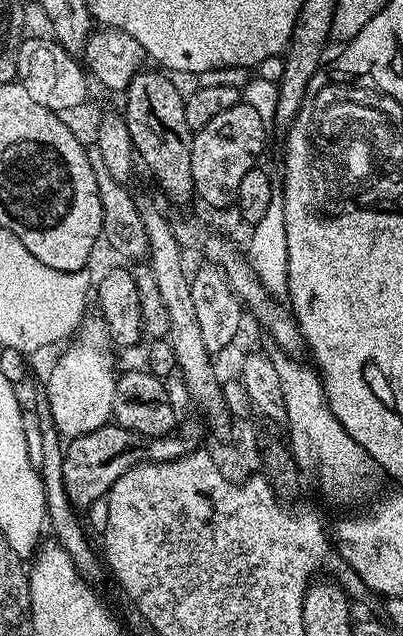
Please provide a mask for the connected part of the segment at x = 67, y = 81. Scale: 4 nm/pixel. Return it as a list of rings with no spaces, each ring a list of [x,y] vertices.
[[[30,36],[23,37],[19,46],[17,58],[17,81],[24,86],[28,92],[28,98],[32,102],[37,102],[40,106],[44,106],[50,112],[59,114],[66,114],[66,111],[72,110],[82,105],[88,96],[88,76],[81,63],[77,60],[73,53],[64,50],[58,44],[58,41],[48,37],[47,38],[30,38]]]

